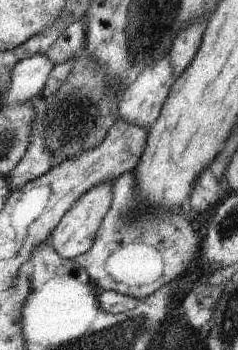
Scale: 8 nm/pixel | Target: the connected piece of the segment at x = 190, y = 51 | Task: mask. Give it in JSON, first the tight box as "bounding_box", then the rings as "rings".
{"bounding_box":[169,19,206,79],"rings":[[[195,19],[193,23],[183,27],[178,34],[175,34],[169,56],[176,79],[196,56],[206,27],[206,19]]]}

